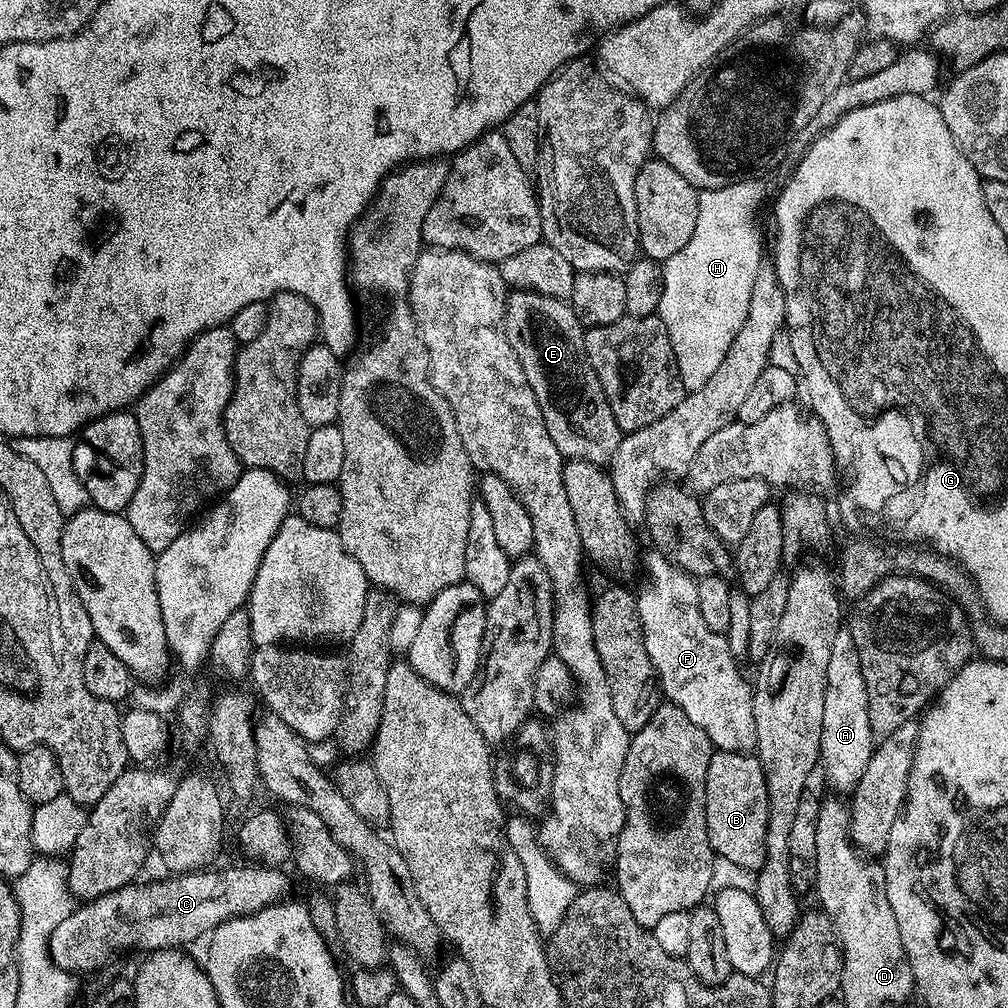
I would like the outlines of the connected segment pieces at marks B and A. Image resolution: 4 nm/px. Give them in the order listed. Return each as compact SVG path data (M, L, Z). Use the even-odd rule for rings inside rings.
M713 751L710 767L706 770L706 830L716 856L730 858L738 866L759 870L768 853L766 842L768 819L770 818L770 798L760 757L746 752Z
M842 630L834 634L834 642L830 645L830 662L826 662L826 694L822 710L822 742L820 743L819 767L824 768L824 776L837 788L840 794L851 793L862 778L866 766L872 757L874 737L870 730L870 714L868 713L868 695L866 682L862 678L862 666L858 662L858 650L854 646L851 631Z

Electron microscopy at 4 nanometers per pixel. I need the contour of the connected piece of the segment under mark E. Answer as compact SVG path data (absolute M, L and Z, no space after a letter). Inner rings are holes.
M509 291L504 302L504 329L516 360L522 362L522 374L526 374L530 390L534 390L538 410L542 410L542 422L546 422L546 434L550 434L554 446L558 446L569 460L589 460L601 466L607 465L614 450L618 450L622 433L618 422L614 422L610 402L606 402L606 394L588 361L582 321L572 311L571 303L537 292Z

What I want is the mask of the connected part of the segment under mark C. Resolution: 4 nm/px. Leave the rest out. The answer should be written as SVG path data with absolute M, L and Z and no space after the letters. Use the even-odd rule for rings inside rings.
M248 866L252 868L228 868L225 872L201 870L173 875L172 880L161 884L140 884L133 882L110 894L81 903L68 918L62 920L49 936L48 952L53 963L66 972L81 974L100 968L115 952L123 948L144 948L145 953L157 952L159 948L183 949L199 936L207 937L219 924L233 920L235 916L249 916L271 904L279 904L288 892L288 876L276 866Z

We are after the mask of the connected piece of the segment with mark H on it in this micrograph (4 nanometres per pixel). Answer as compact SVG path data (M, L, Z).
M763 179L743 180L721 188L706 188L698 198L698 222L694 222L694 234L690 242L678 254L663 261L665 284L658 315L670 334L672 349L678 362L678 374L688 392L697 392L714 375L714 370L722 366L726 350L742 330L750 310L750 294L754 291L754 278L758 278L760 261L760 240L754 222L756 210L764 200Z

